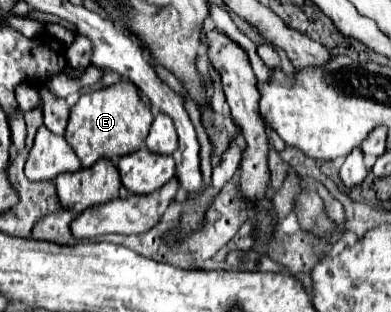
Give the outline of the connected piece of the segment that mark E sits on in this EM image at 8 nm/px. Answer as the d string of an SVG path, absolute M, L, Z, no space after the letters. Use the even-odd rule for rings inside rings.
M120 81L116 85L90 91L80 95L80 101L70 111L70 121L64 139L78 153L82 167L90 167L98 159L116 159L140 149L152 125L150 105L142 99L138 87L130 81Z

